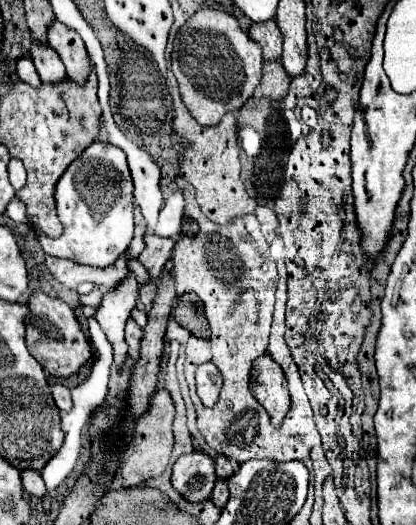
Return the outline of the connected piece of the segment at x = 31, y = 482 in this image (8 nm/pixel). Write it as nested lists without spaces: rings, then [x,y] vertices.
[[[31,469],[29,471],[23,471],[21,473],[21,481],[23,481],[25,491],[29,495],[33,495],[33,497],[41,497],[41,495],[47,493],[45,483],[43,483],[43,479],[41,479],[41,475],[37,471],[31,471]]]

